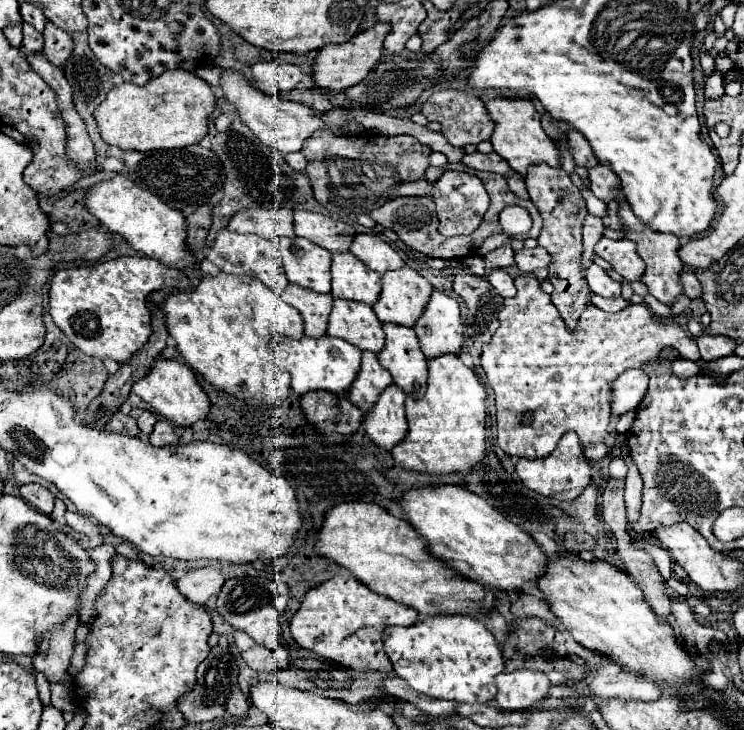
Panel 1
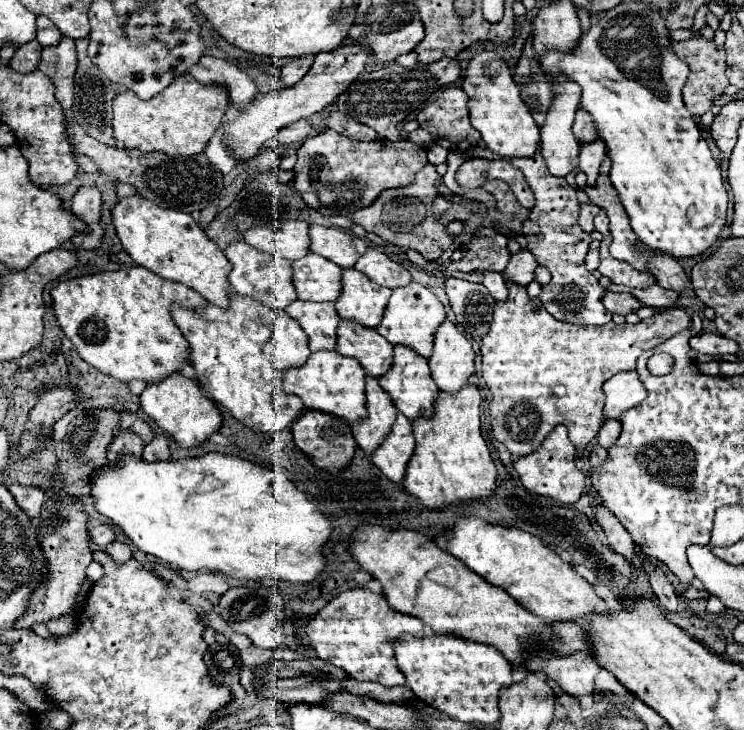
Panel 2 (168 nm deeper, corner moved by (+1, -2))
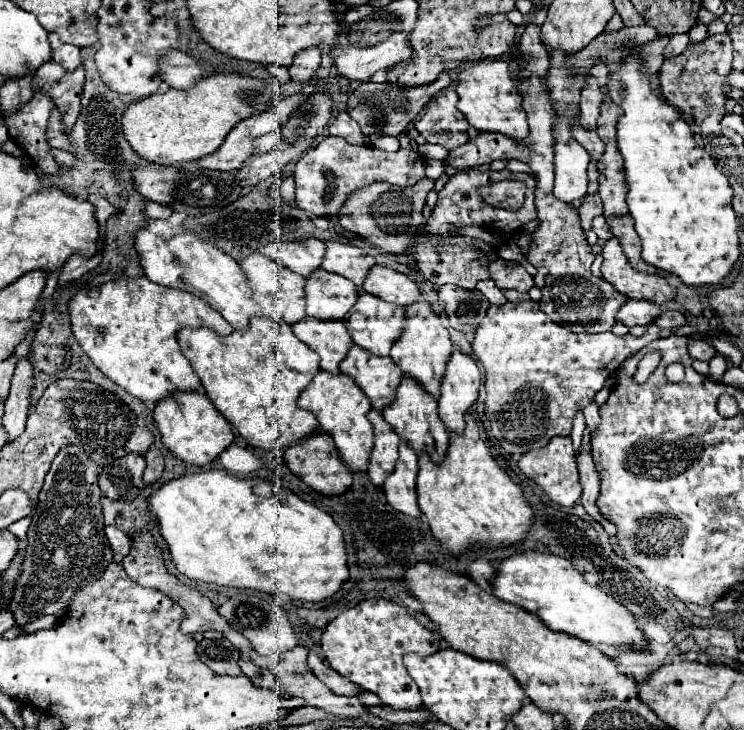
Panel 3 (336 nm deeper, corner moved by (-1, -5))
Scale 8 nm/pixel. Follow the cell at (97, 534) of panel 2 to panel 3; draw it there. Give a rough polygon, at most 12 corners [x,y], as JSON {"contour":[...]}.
{"contour":[[106,526],[114,552],[128,554],[132,540],[116,526]]}

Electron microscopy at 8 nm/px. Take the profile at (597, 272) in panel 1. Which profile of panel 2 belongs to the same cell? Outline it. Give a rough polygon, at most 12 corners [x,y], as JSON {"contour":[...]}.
{"contour":[[606,291],[610,313],[628,315],[642,307],[632,293]]}

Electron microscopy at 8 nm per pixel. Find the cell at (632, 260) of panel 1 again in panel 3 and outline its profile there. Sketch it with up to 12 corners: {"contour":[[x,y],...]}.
{"contour":[[618,238],[606,240],[600,270],[624,296],[664,304],[666,278],[634,270]]}

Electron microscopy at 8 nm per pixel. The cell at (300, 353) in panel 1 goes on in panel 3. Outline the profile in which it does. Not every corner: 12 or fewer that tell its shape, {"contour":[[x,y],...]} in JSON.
{"contour":[[320,370],[298,396],[352,472],[374,444],[370,398]]}

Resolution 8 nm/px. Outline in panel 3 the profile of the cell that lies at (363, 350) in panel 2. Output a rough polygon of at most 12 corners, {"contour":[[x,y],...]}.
{"contour":[[356,344],[340,362],[378,410],[392,402],[402,370]]}

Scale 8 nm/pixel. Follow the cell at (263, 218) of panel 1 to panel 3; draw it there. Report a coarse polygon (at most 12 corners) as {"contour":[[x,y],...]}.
{"contour":[[318,238],[272,242],[260,252],[306,278],[320,266]]}

